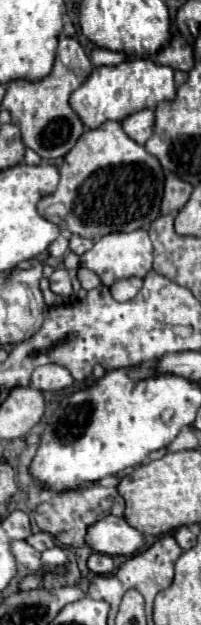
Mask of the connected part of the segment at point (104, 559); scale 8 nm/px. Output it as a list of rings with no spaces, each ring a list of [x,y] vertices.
[[[92,554],[88,558],[88,568],[96,574],[112,574],[116,570],[116,564],[108,554]]]

